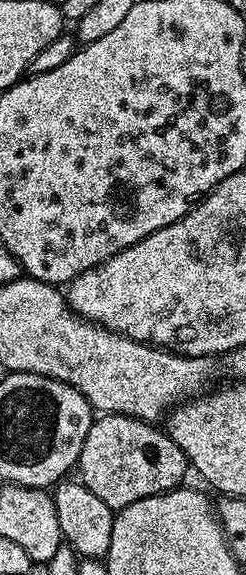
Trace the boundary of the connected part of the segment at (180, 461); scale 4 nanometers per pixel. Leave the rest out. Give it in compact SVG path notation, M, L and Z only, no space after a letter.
M101 413L86 432L86 444L82 444L82 452L78 463L79 481L84 483L102 504L106 504L114 512L119 512L130 504L142 500L146 496L165 494L167 490L177 489L184 478L184 473L189 473L190 463L188 457L174 444L174 440L159 425L144 422L140 418L131 418L128 414Z

